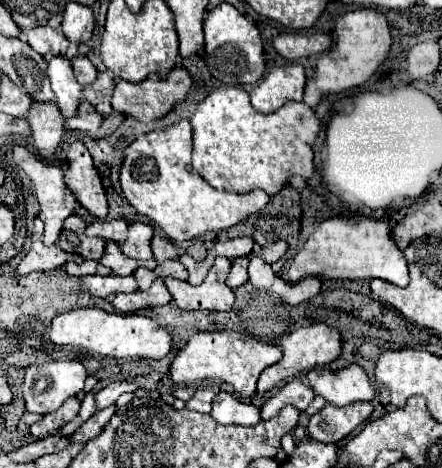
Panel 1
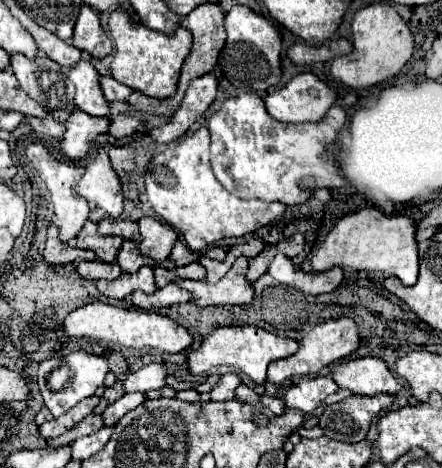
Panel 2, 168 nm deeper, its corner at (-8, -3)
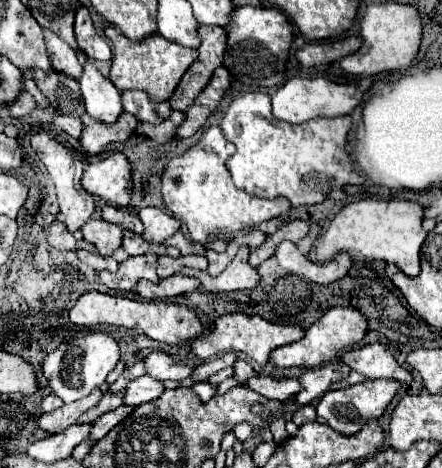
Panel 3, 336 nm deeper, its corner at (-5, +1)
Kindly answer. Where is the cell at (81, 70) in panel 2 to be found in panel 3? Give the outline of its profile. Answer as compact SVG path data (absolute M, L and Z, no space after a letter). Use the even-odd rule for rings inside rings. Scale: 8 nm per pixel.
M87 62L79 84L85 100L85 110L89 116L107 124L117 122L117 118L123 112L123 106L121 92L113 86L113 82L107 80L91 62Z

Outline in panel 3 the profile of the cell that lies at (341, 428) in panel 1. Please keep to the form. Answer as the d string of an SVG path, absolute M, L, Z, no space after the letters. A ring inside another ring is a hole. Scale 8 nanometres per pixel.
M365 380L361 384L331 390L319 400L317 416L323 418L333 430L337 430L345 436L357 434L367 420L383 416L385 408L389 406L389 402L393 400L393 396L397 394L399 388L401 388L401 382L397 382L397 380Z

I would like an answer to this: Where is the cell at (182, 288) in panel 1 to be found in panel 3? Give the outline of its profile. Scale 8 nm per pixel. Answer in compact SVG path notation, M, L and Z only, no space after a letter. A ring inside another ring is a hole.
M243 246L237 252L237 256L233 258L233 262L219 276L211 276L209 272L195 270L195 268L183 268L181 274L201 280L203 288L207 288L209 292L251 290L251 288L255 288L259 284L261 276L257 272L257 268L247 262L247 258L249 258L249 246Z

